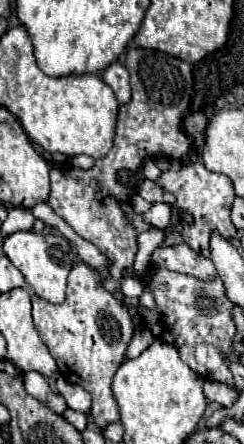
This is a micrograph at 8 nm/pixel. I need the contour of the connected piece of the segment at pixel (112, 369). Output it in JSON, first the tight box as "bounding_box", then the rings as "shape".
{"bounding_box":[31,262,133,428],"shape":[[[79,262],[69,272],[67,294],[61,304],[51,304],[39,296],[31,296],[33,302],[33,320],[35,328],[55,358],[61,376],[83,386],[93,396],[91,416],[99,428],[109,422],[119,420],[117,402],[111,390],[111,380],[125,358],[125,350],[133,338],[133,322],[127,314],[127,308],[103,288],[101,276],[97,270]]]}

